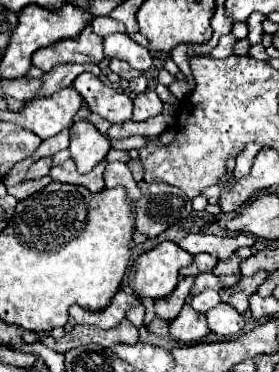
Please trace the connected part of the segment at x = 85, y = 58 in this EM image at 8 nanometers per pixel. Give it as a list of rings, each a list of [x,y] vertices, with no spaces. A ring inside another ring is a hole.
[[[86,25],[80,31],[80,37],[74,39],[64,39],[58,41],[56,45],[38,49],[32,57],[32,63],[42,69],[42,71],[50,71],[56,65],[64,65],[64,63],[100,63],[104,59],[102,53],[102,37],[92,33],[92,27]],[[96,43],[100,43],[96,49]]]

